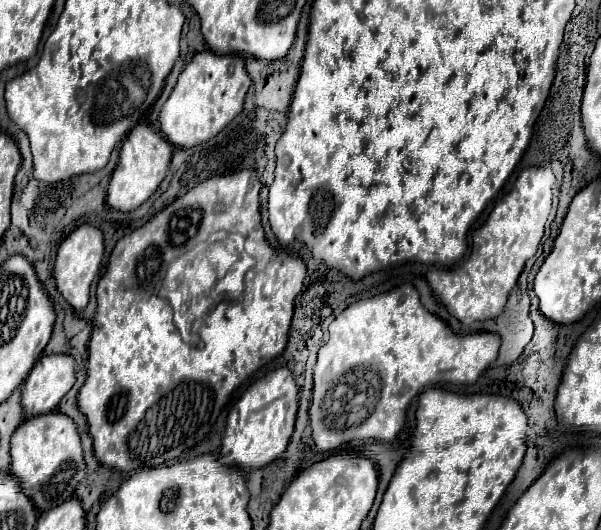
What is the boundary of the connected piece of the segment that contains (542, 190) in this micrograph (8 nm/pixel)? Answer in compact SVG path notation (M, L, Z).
M540 166L526 168L518 176L512 192L494 206L486 224L474 232L468 260L452 270L432 268L426 274L434 294L440 298L446 310L462 322L462 326L470 326L476 320L490 320L502 314L508 302L508 294L516 286L524 268L524 262L538 250L552 206L552 186L552 170Z

